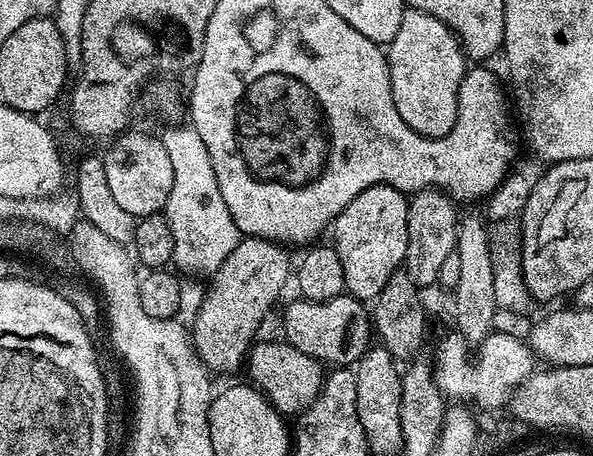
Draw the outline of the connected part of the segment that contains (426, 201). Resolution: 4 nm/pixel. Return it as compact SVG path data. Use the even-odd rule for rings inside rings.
M417 190L408 198L408 231L406 232L406 256L403 269L417 287L435 287L441 265L446 256L456 249L458 223L457 203L442 190Z

